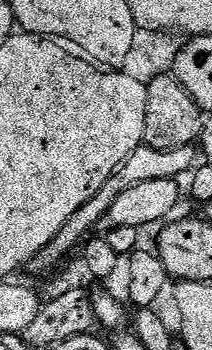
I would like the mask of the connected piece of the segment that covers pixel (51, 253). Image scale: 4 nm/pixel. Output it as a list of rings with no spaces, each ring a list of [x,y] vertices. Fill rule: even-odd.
[[[144,146],[136,148],[113,171],[111,178],[107,178],[107,182],[103,182],[99,194],[95,194],[95,198],[83,202],[83,206],[79,206],[79,210],[75,210],[75,214],[71,214],[71,218],[67,218],[67,224],[55,234],[55,238],[51,238],[51,242],[47,242],[47,246],[43,246],[40,254],[31,261],[31,268],[34,268],[37,272],[45,272],[48,268],[55,267],[60,260],[67,259],[73,251],[74,255],[86,237],[92,233],[89,231],[92,228],[96,229],[100,225],[102,218],[107,214],[107,210],[111,210],[111,202],[115,202],[115,198],[119,198],[119,194],[123,194],[123,190],[127,190],[127,186],[135,186],[135,182],[152,182],[154,178],[177,180],[181,178],[181,175],[184,177],[194,167],[193,151],[192,147],[171,150],[155,150]]]

